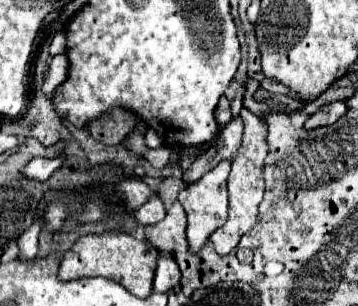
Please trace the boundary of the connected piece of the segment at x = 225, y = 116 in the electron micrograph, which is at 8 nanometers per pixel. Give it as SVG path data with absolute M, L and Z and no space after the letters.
M225 96L219 100L219 104L217 104L217 108L215 108L215 120L217 120L217 124L219 124L219 126L223 126L223 124L227 124L227 122L231 120L229 102L227 102L227 98L225 98Z

